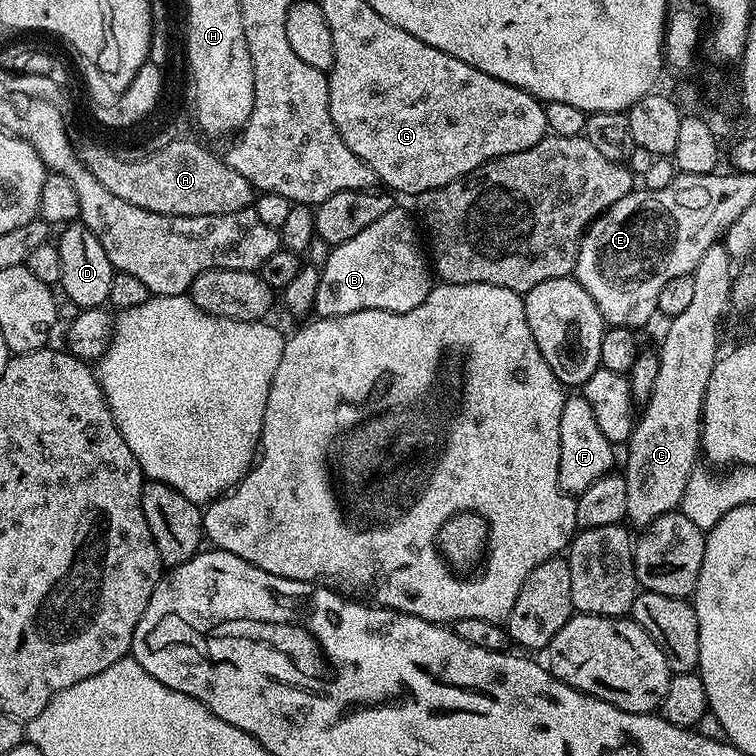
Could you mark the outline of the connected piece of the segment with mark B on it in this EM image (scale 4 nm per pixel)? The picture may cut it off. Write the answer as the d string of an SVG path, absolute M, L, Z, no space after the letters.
M393 206L389 212L382 214L378 222L366 226L359 234L354 234L350 242L342 242L331 249L320 268L320 281L316 295L317 317L345 316L358 310L386 310L387 312L409 312L414 306L422 306L434 287L434 276L430 271L429 261L423 247L415 248L417 225L400 206Z

